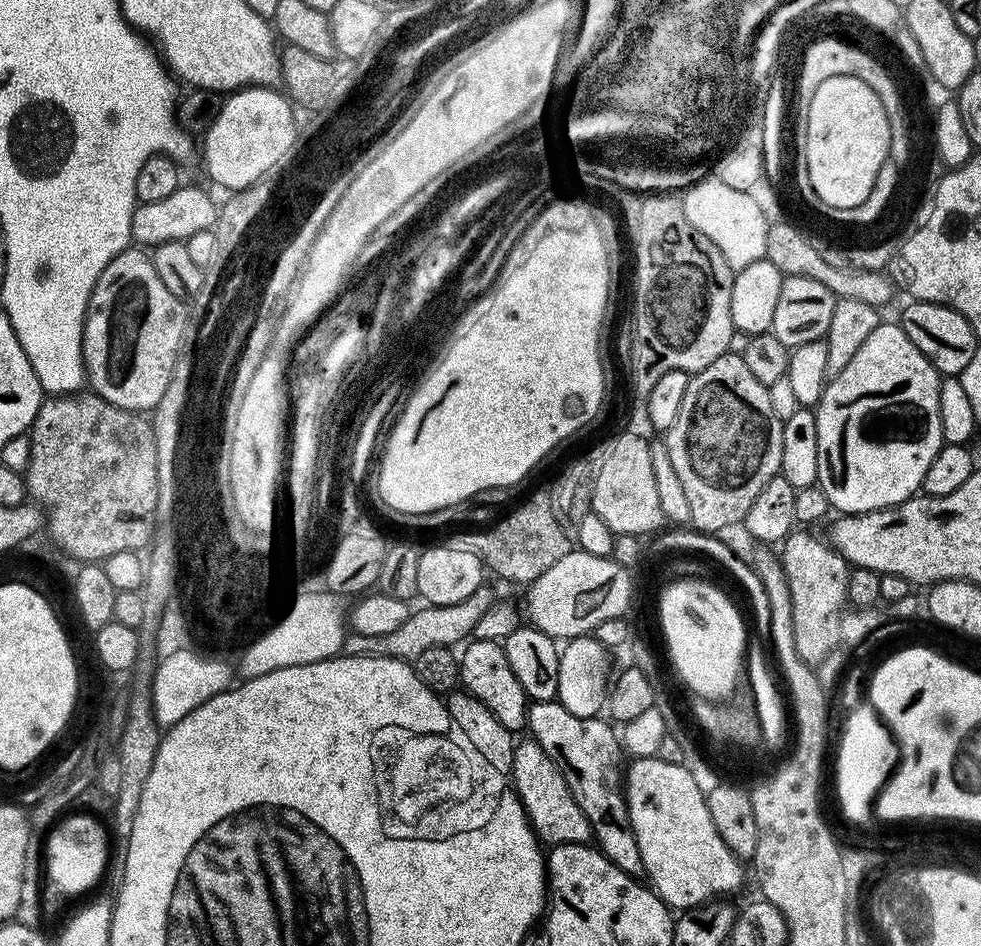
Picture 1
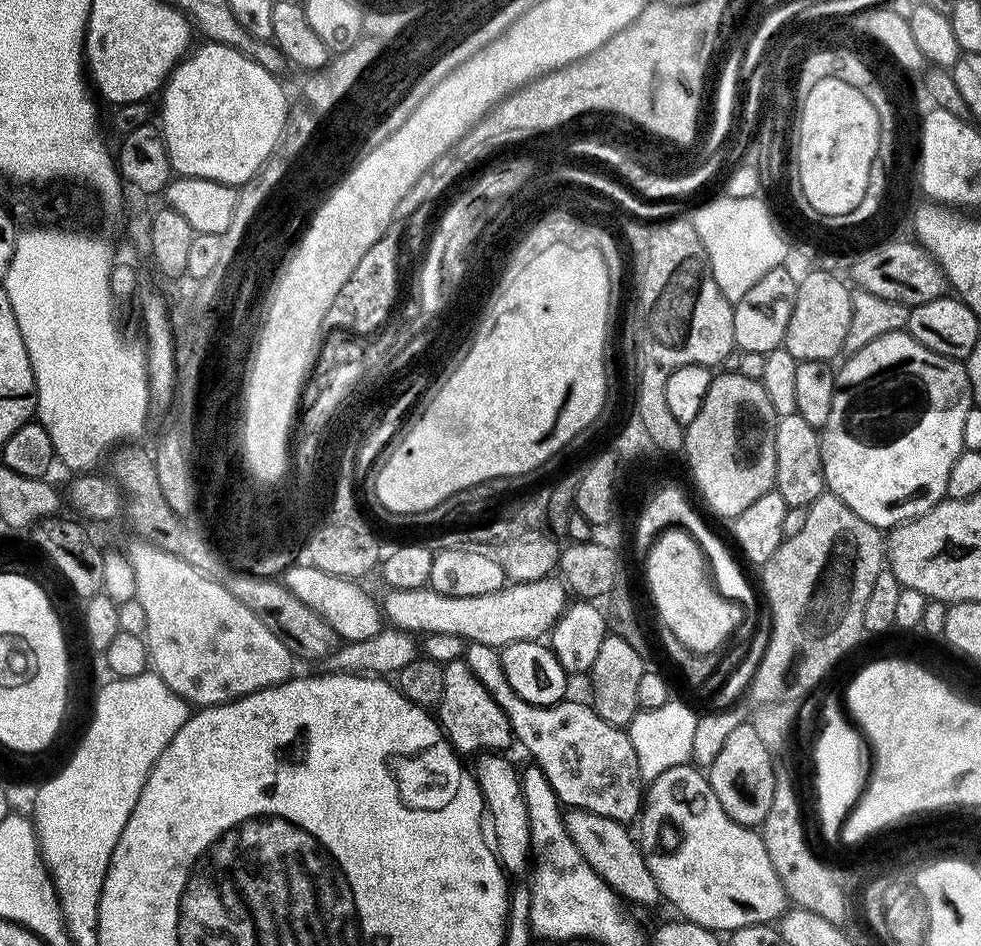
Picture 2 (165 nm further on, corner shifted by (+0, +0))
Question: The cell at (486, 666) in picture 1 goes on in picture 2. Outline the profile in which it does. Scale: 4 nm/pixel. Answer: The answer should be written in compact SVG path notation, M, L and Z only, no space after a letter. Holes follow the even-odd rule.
M462 658L444 665L438 719L441 731L461 757L500 752L508 750L504 748L513 747L512 727L506 714L502 714L502 706L494 702L490 690L486 690L486 686L482 686L482 682L474 678L474 670L470 670L470 666Z

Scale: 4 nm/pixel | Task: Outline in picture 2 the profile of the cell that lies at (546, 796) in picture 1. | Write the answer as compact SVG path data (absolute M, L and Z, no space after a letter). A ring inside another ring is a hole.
M568 810L564 812L564 828L570 834L574 846L582 850L582 858L586 858L586 862L590 862L592 869L615 892L623 896L625 901L633 905L661 903L660 887L654 874L650 874L650 866L646 862L641 845L637 837L635 840L628 833L629 829L625 825L593 812Z

